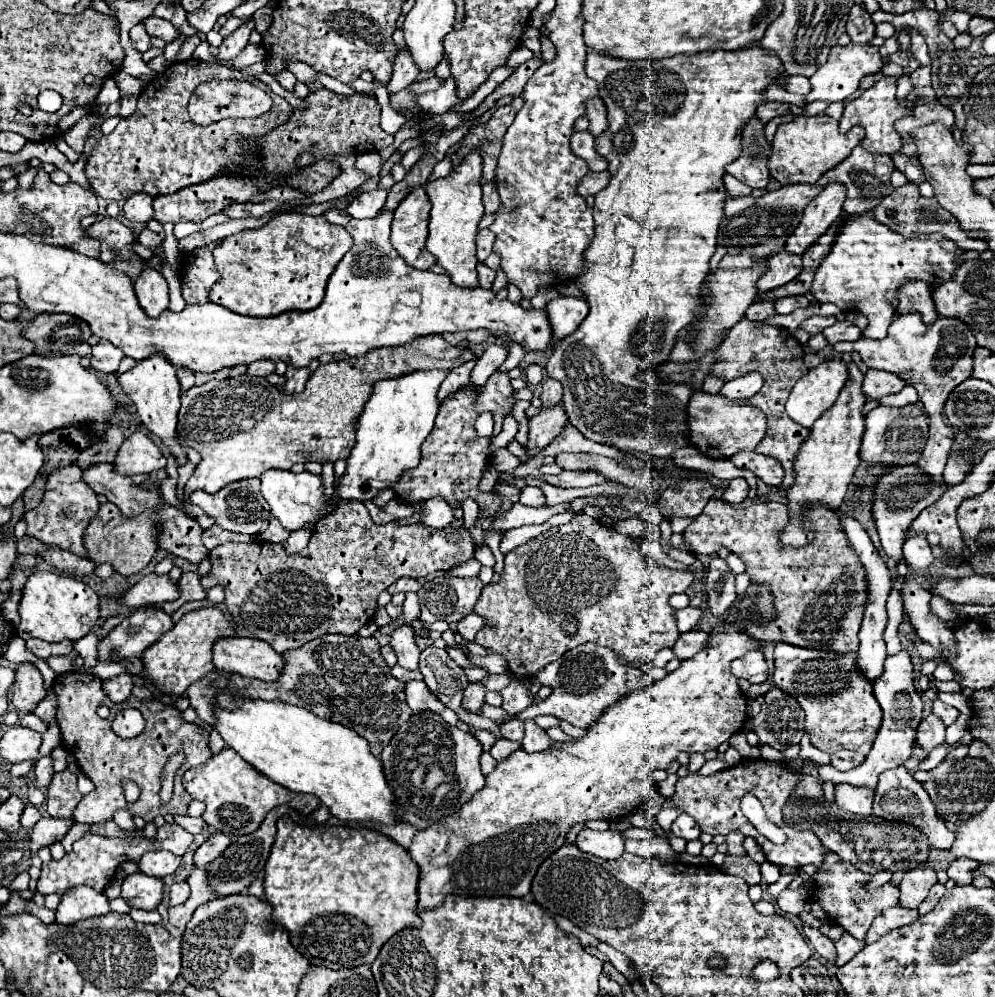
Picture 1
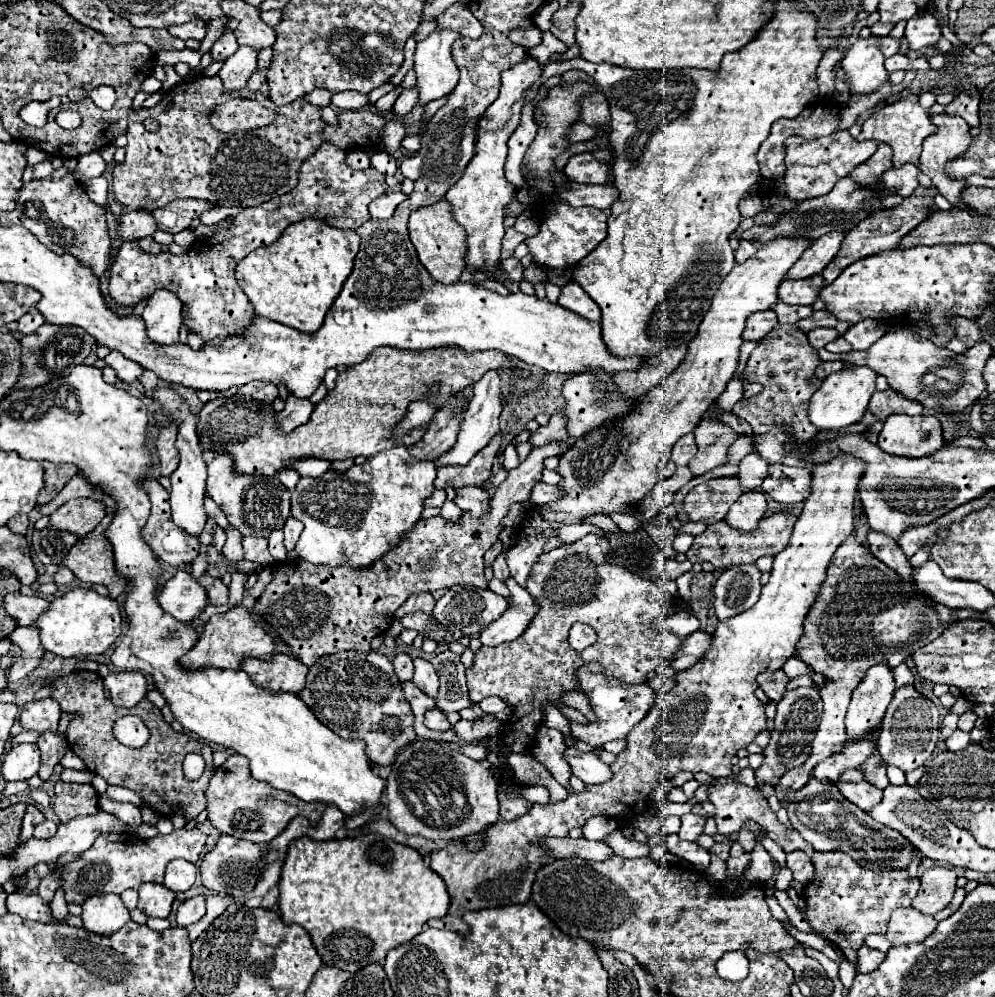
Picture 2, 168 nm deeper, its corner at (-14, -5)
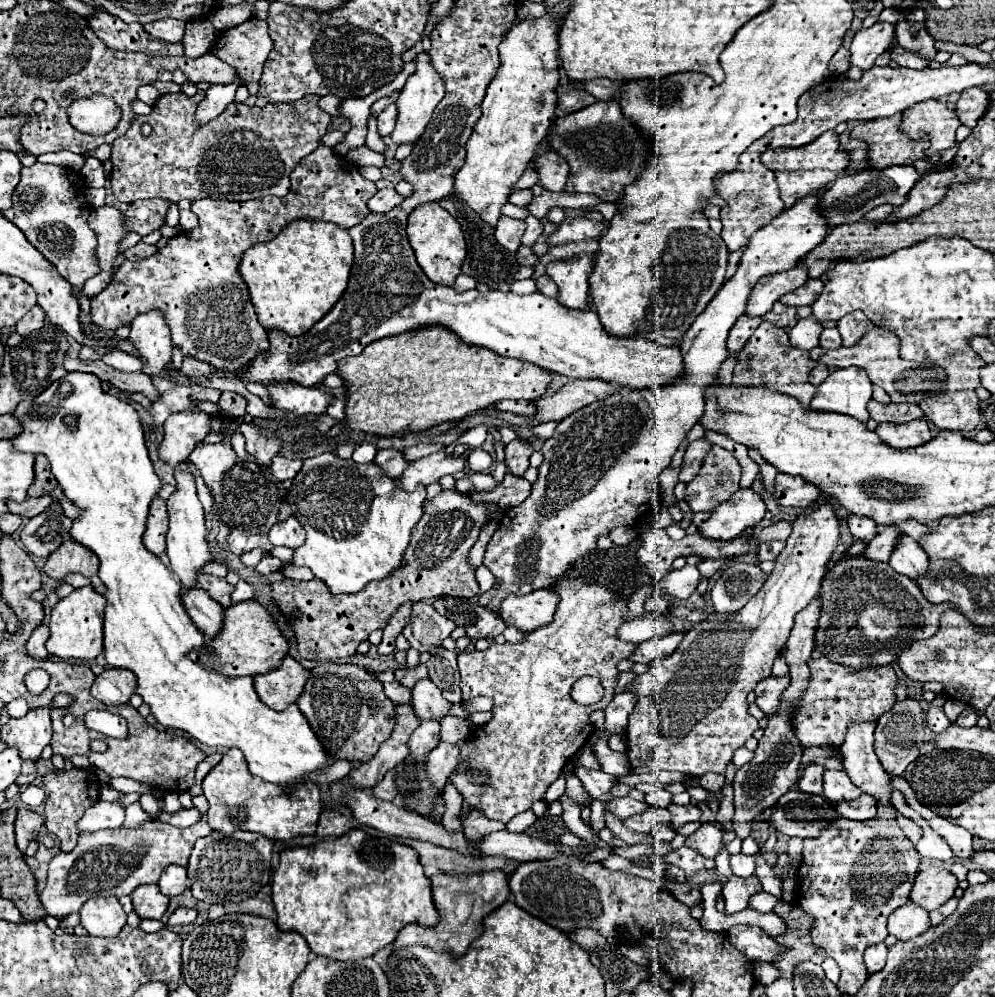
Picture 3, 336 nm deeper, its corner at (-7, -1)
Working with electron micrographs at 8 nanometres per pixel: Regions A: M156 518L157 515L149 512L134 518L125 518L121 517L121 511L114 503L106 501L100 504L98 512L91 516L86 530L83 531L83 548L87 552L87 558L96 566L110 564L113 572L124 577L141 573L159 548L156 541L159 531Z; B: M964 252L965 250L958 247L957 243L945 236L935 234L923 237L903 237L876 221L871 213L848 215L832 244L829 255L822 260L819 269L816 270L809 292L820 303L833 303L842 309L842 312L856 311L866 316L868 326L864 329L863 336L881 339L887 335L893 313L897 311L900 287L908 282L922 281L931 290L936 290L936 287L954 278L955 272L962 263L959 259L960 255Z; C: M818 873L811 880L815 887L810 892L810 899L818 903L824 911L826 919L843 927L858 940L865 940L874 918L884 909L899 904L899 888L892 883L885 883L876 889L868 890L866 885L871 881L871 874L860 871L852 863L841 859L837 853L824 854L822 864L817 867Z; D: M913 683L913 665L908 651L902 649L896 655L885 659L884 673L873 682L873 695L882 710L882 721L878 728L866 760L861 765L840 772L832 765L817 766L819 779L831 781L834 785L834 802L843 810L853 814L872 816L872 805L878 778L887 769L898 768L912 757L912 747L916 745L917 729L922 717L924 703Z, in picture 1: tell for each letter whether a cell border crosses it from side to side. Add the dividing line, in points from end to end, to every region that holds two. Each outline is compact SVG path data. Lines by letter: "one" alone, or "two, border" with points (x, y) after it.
A: one
B: one
C: one
D: two, border (835, 784), (849, 783), (856, 786), (869, 786), (874, 790)

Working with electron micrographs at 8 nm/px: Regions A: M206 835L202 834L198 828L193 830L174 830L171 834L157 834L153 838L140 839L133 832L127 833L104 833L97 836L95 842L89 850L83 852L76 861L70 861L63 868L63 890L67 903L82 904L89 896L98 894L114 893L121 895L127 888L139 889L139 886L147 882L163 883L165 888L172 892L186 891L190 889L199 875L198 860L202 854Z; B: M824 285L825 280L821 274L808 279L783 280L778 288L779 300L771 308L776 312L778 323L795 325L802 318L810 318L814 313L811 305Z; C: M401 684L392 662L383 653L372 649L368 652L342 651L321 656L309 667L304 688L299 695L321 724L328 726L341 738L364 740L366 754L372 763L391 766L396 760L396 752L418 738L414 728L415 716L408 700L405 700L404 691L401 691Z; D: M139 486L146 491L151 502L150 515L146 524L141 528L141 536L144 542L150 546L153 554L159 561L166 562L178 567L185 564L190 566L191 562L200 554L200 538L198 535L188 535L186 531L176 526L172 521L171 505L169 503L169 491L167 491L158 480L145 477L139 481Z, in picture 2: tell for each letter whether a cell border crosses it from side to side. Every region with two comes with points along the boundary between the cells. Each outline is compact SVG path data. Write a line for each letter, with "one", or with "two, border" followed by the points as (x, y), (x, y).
A: two, border (196, 863), (185, 858), (174, 858), (164, 868), (163, 882)
B: two, border (779, 300), (789, 304), (810, 305)
C: one
D: one

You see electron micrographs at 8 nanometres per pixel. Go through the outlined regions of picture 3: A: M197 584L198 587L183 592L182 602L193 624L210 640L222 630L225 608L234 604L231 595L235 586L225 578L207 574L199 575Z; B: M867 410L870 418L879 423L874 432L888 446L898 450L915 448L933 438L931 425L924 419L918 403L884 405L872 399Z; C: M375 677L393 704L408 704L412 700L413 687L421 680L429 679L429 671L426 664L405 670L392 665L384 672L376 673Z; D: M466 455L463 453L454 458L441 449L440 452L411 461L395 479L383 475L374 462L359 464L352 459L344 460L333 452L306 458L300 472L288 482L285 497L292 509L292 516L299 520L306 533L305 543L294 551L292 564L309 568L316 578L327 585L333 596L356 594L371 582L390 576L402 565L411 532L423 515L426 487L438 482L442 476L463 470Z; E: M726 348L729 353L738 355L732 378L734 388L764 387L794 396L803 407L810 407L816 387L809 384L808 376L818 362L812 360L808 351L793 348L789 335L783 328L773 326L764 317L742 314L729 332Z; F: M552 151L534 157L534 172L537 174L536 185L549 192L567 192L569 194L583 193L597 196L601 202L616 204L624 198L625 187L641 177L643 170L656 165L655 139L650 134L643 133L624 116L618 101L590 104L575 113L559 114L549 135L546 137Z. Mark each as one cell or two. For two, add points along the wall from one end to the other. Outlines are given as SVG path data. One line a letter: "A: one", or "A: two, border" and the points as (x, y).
A: two, border (198, 587), (204, 589), (224, 609)
B: two, border (923, 418), (913, 419), (906, 423), (881, 422), (879, 424)
C: two, border (395, 667), (393, 669), (394, 677), (411, 690)
D: two, border (394, 479), (395, 484), (403, 490), (412, 491), (419, 485), (425, 487)
E: two, border (763, 318), (742, 348), (736, 353)
F: two, border (551, 151), (554, 151), (568, 165), (569, 170), (564, 190)

